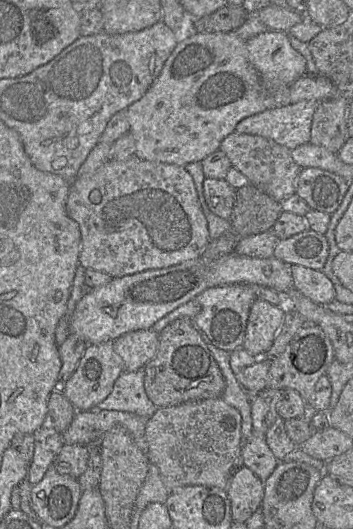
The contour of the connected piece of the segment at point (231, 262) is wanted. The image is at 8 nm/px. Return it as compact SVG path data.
M231 252L216 260L203 260L198 257L167 268L145 270L119 278L112 278L106 285L93 288L85 293L78 301L69 321L69 332L78 335L87 344L113 341L131 331L151 329L159 319L180 305L195 299L206 289L215 286L239 283L260 285L281 295L286 295L293 290L290 266L273 256L260 259Z

